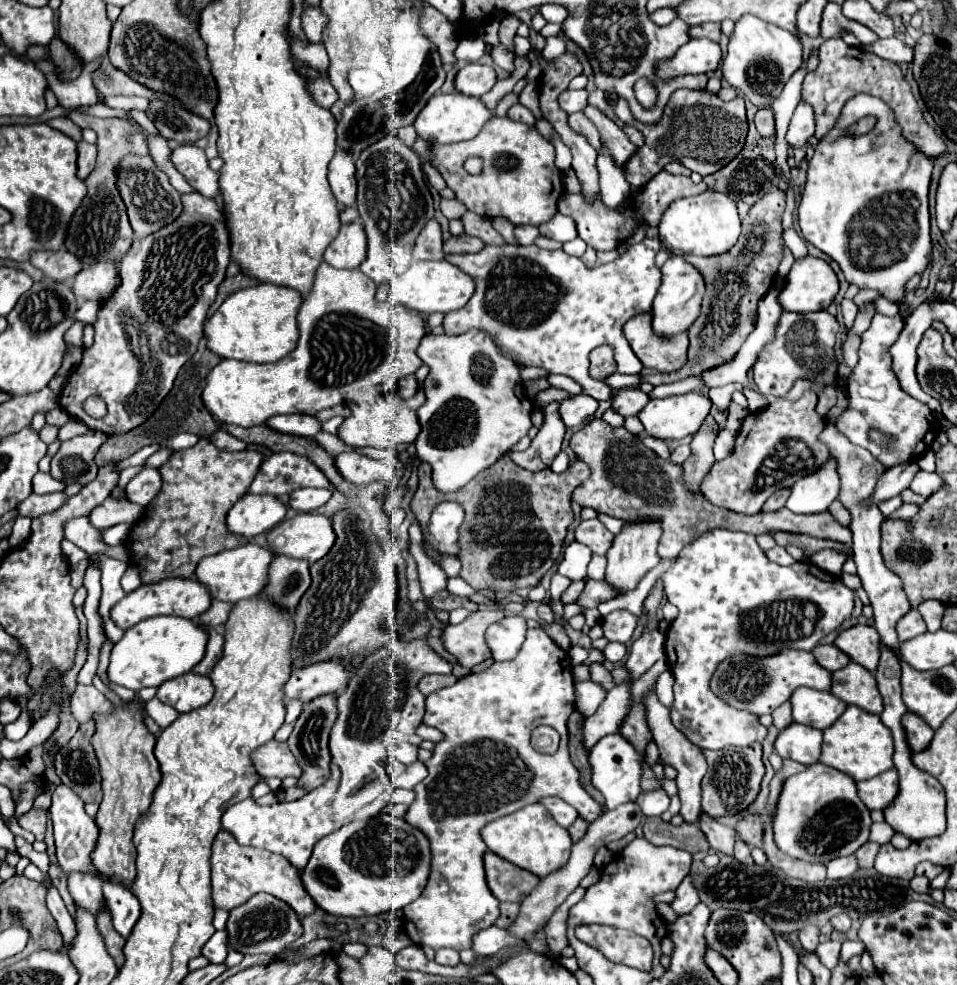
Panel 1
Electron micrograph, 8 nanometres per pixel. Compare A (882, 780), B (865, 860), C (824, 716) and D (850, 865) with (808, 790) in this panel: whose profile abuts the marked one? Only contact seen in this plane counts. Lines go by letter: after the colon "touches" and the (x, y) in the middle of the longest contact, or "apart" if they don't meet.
A: touches (860, 798)
B: touches (860, 847)
C: apart
D: touches (839, 857)

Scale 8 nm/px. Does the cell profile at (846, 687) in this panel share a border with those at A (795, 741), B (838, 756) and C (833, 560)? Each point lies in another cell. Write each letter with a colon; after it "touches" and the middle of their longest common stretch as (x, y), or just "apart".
A: apart
B: touches (863, 709)
C: apart

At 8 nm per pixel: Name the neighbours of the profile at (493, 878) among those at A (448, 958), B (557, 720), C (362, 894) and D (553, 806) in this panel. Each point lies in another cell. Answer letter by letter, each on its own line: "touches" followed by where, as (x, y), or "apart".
A: apart
B: touches (486, 880)
C: apart
D: apart

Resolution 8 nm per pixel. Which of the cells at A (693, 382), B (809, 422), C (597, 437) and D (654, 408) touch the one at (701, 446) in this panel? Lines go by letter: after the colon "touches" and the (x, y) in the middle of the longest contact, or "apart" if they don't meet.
A: apart
B: touches (705, 477)
C: touches (685, 485)
D: touches (701, 424)

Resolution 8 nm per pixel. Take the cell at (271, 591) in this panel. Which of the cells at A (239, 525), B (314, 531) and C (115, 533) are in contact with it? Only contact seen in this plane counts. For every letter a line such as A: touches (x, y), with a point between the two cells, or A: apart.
A: apart
B: touches (293, 557)
C: apart

